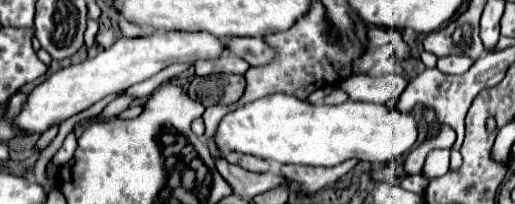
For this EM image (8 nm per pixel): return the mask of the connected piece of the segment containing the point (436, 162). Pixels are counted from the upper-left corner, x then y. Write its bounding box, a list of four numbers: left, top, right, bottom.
[422,149,449,178]

